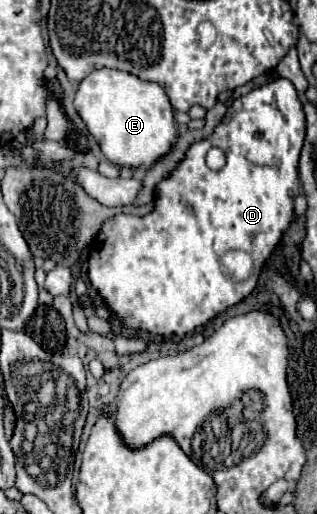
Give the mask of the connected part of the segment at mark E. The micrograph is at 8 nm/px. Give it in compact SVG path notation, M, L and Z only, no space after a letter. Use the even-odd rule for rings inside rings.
M96 69L88 77L80 81L80 87L74 97L74 107L80 113L82 121L86 123L88 131L98 141L102 153L110 163L116 165L128 165L134 169L148 169L158 157L166 155L172 147L172 141L176 137L176 123L172 115L172 105L164 93L164 89L158 83L144 81L132 73L118 71L118 69Z

